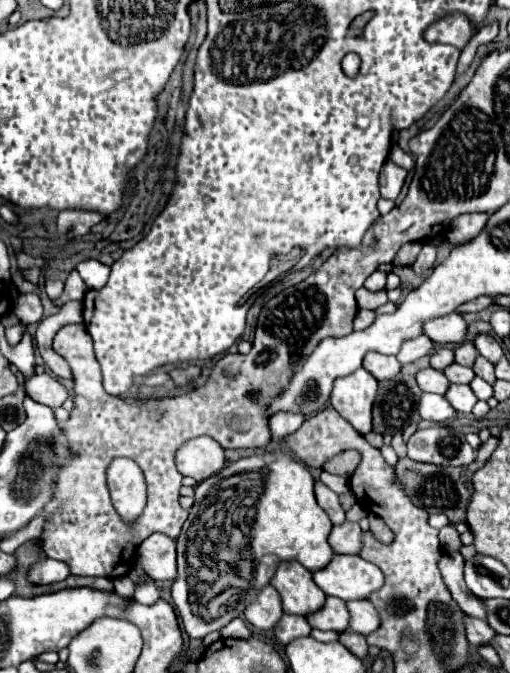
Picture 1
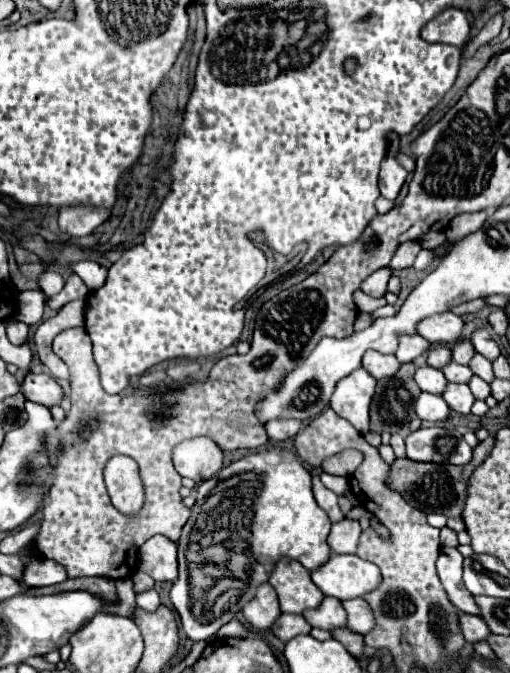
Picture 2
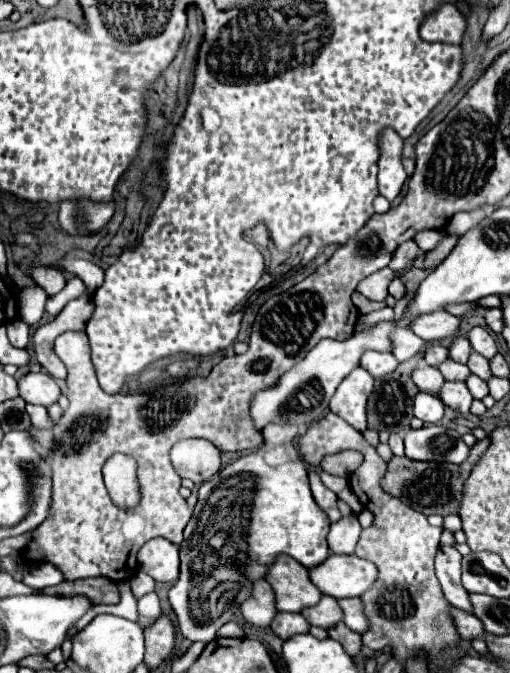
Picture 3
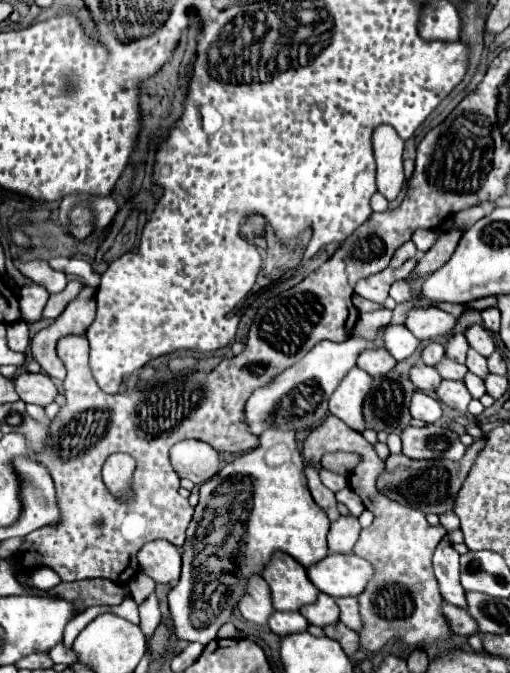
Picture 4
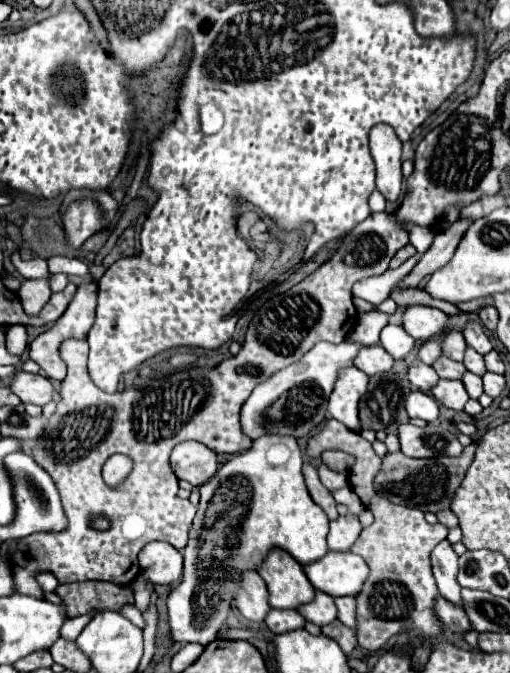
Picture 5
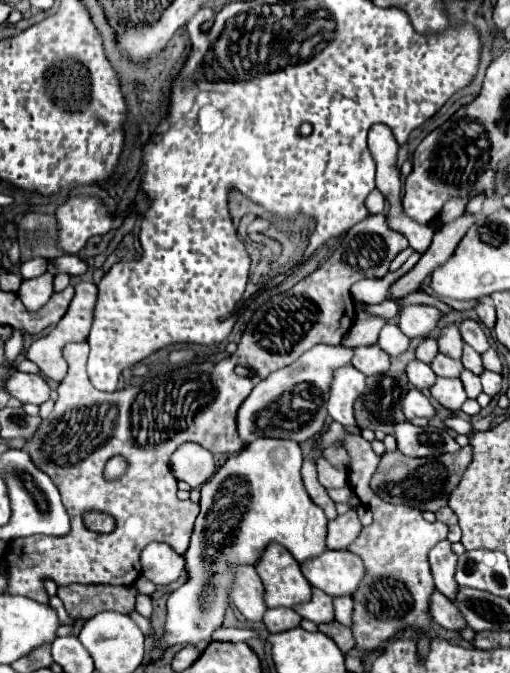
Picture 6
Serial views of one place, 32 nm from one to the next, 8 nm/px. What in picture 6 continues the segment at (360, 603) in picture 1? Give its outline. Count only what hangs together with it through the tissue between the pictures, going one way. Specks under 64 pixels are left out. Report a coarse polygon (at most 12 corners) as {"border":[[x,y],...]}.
{"border":[[334,598],[334,620],[350,626],[352,598]]}

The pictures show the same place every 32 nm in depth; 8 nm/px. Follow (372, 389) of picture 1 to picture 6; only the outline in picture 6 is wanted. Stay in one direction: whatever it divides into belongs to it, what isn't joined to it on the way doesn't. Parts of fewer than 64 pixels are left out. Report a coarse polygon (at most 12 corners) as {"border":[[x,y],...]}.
{"border":[[350,364],[334,370],[328,414],[356,426],[352,404],[366,376]]}

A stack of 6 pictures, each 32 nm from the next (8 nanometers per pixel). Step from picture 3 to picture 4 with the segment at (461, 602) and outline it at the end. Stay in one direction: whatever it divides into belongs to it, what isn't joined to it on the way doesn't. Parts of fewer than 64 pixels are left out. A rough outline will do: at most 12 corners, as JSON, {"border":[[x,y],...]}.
{"border":[[440,542],[432,556],[440,594],[464,608],[460,554]]}

